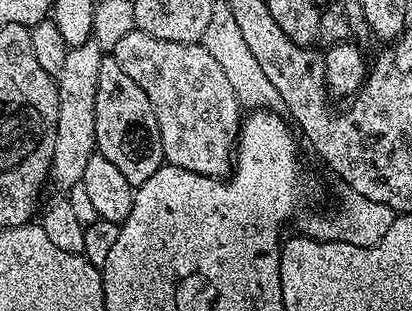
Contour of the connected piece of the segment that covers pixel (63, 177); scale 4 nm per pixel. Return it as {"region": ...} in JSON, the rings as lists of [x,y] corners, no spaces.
{"region":[[[93,38],[83,45],[70,47],[67,62],[63,62],[63,70],[55,78],[59,94],[59,122],[55,130],[55,150],[49,167],[49,180],[57,194],[68,194],[71,186],[81,182],[87,158],[95,154],[95,94],[99,86],[102,55],[100,45]]]}

